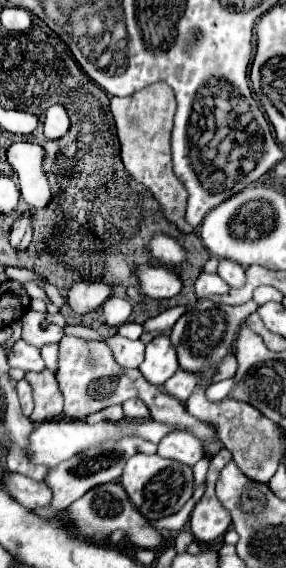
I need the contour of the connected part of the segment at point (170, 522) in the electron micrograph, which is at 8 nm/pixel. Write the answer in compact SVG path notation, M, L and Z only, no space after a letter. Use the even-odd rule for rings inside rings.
M202 484L202 486L200 486L196 492L194 492L194 498L191 498L179 512L174 515L155 520L150 523L150 526L157 529L169 529L175 533L180 532L182 529L184 529L189 521L189 514L191 514L198 500L202 498L202 494L204 494L204 484Z

